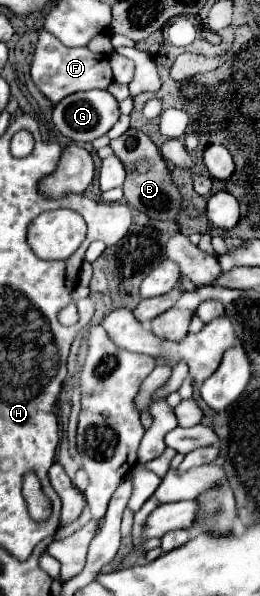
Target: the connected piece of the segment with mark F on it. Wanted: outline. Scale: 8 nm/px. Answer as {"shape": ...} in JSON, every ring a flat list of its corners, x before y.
{"shape":[[39,30,39,38,37,38,33,60,31,60,31,78,41,90,41,94,47,96,53,104,61,102,65,96,73,92,91,90,91,88,107,88,113,82,107,56,95,54,85,46,67,48,53,34,45,30]]}

